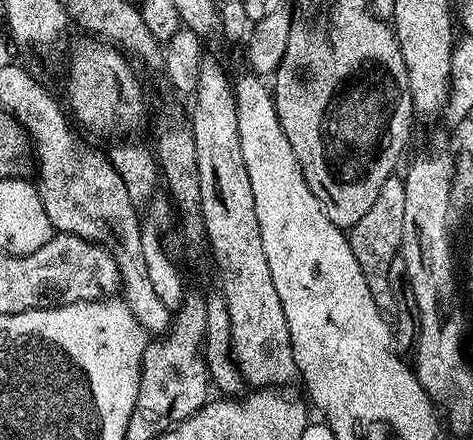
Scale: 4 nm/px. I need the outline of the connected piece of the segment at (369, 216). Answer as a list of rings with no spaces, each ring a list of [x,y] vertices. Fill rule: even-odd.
[[[383,193],[380,197],[376,197],[375,203],[372,204],[372,209],[368,209],[368,213],[364,213],[364,217],[360,217],[360,221],[356,221],[356,225],[349,228],[348,231],[352,253],[356,253],[356,261],[360,261],[360,269],[364,273],[364,281],[368,281],[368,290],[372,292],[372,301],[376,301],[376,305],[384,313],[394,313],[398,310],[396,293],[392,289],[390,270],[392,269],[392,261],[399,258],[402,249],[401,237],[404,233],[404,195],[402,193],[390,194]]]

